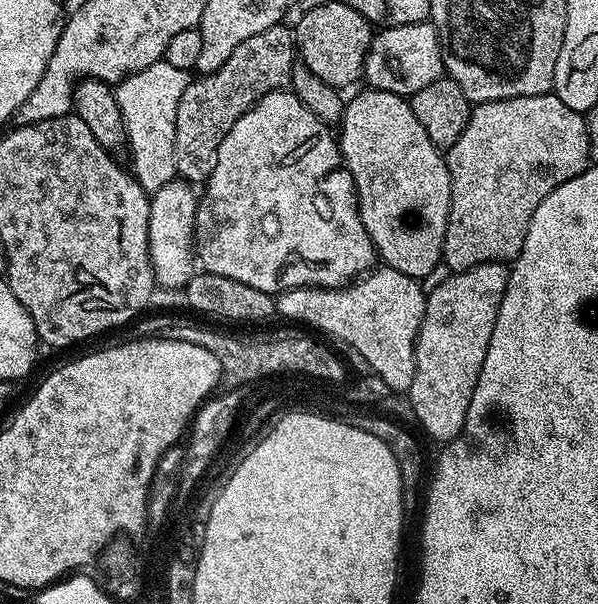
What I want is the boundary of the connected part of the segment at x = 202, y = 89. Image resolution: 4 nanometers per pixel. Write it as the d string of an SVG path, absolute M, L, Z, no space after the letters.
M286 25L269 27L264 29L264 33L256 33L256 37L248 37L248 41L240 41L236 49L232 49L232 57L216 69L216 73L207 75L198 75L190 84L188 89L180 97L180 105L176 109L176 145L174 146L174 156L176 157L176 169L178 170L177 178L191 185L205 184L210 178L212 169L216 169L216 157L220 149L220 141L228 137L228 129L260 101L273 91L281 91L289 88L290 74L296 62L296 48L294 32Z

